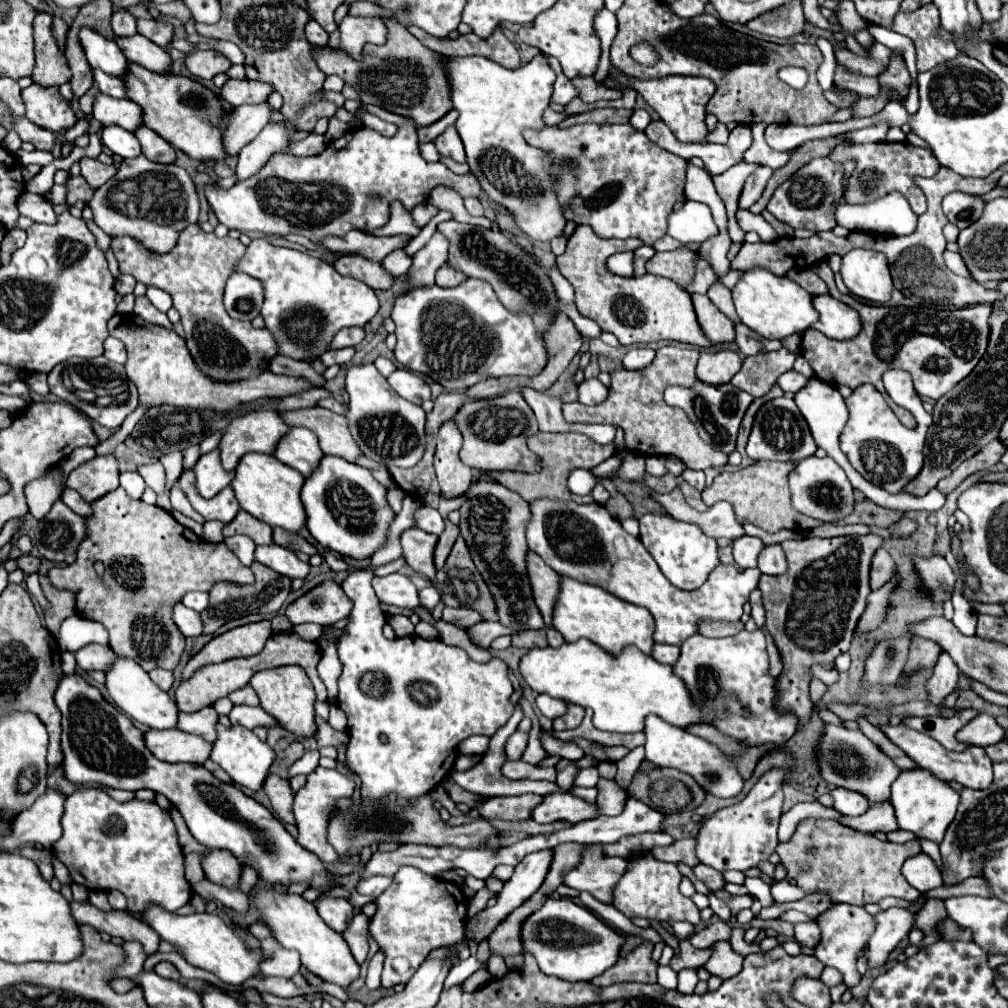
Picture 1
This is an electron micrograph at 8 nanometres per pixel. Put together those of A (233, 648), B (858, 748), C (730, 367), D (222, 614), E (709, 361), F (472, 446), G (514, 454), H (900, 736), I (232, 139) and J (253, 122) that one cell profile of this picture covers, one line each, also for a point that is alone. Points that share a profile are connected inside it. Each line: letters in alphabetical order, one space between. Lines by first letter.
A
B
C E
D
F G
H
I J

